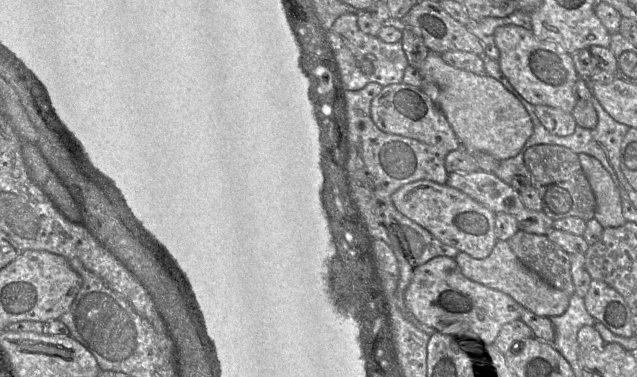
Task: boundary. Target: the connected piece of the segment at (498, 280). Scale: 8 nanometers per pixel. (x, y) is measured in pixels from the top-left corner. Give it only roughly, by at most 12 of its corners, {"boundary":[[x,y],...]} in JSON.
{"boundary":[[507,241],[454,259],[466,278],[509,295],[538,316],[569,297],[527,268]]}

